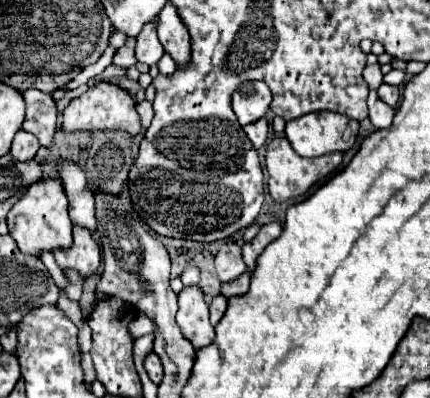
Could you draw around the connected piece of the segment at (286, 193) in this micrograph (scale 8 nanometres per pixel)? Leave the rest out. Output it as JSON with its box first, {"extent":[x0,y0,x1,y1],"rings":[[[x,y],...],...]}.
{"extent":[266,138,342,202],"rings":[[[274,138],[268,144],[268,152],[266,152],[266,170],[270,174],[268,190],[270,190],[272,200],[274,202],[286,202],[286,200],[292,200],[292,198],[306,194],[316,182],[320,182],[322,178],[332,174],[340,166],[340,162],[342,162],[340,152],[326,154],[326,156],[320,156],[320,158],[314,158],[314,160],[306,160],[292,150],[292,146],[286,138]]]}

